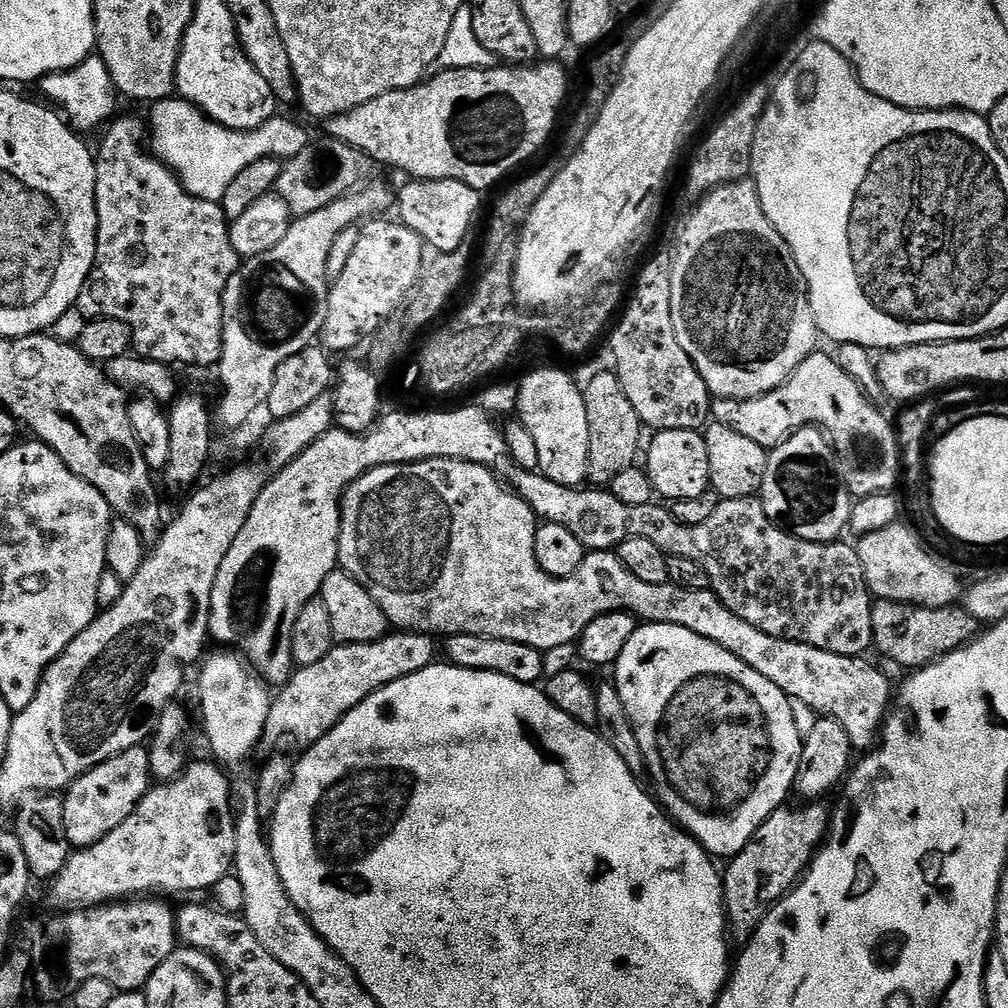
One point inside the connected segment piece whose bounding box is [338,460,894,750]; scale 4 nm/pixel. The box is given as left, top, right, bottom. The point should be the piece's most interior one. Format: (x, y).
(441, 546)

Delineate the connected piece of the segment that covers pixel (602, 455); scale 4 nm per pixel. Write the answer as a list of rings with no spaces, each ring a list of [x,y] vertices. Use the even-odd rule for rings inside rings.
[[[615,371],[594,374],[583,385],[586,422],[590,425],[590,458],[587,483],[592,486],[610,486],[622,470],[637,463],[642,423],[630,404]]]

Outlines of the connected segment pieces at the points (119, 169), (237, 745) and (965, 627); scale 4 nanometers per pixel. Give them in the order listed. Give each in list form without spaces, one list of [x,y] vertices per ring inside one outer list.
[[[124,116],[113,119],[107,125],[108,133],[104,136],[104,141],[100,144],[100,149],[95,149],[96,158],[96,217],[98,226],[96,227],[96,264],[90,270],[86,282],[80,291],[78,301],[78,312],[88,320],[97,320],[105,316],[106,318],[118,318],[118,322],[126,322],[132,331],[132,346],[135,355],[141,356],[144,360],[153,360],[159,364],[177,366],[176,364],[197,364],[200,368],[208,368],[219,365],[222,354],[222,330],[224,329],[224,291],[226,282],[234,278],[234,274],[239,270],[242,257],[238,250],[234,250],[232,239],[228,233],[230,221],[221,210],[219,203],[214,200],[203,200],[197,196],[191,196],[182,186],[182,182],[177,178],[176,173],[171,172],[164,161],[153,156],[147,147],[140,145],[140,140],[136,136],[145,135],[146,124],[136,116]]]
[[[232,650],[216,651],[220,652],[199,665],[200,712],[204,715],[204,736],[212,751],[211,759],[225,769],[233,770],[256,747],[261,747],[273,697],[263,679],[256,675],[243,656]]]
[[[877,599],[872,606],[872,643],[888,660],[907,670],[919,670],[971,644],[982,631],[979,620],[963,606],[924,608],[921,604],[903,604],[897,600]]]

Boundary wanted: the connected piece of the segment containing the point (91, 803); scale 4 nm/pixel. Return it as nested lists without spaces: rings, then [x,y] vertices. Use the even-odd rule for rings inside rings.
[[[131,748],[82,774],[69,784],[63,797],[66,810],[66,838],[73,849],[94,846],[110,830],[122,826],[126,818],[136,809],[136,804],[148,793],[150,787],[150,762],[148,748]]]

